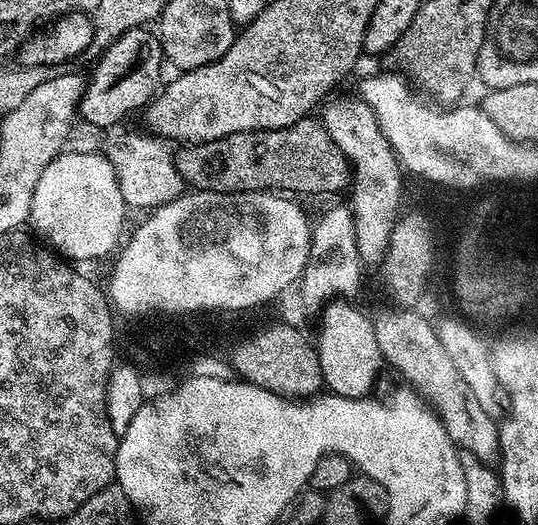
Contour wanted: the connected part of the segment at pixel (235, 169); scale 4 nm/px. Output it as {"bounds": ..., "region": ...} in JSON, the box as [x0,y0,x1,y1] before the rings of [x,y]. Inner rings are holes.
{"bounds":[174,116,352,196],"region":[[[308,116],[297,120],[293,124],[289,124],[285,128],[277,128],[276,130],[250,130],[249,132],[237,132],[229,136],[221,136],[217,140],[209,140],[208,142],[196,142],[194,144],[184,145],[176,151],[174,155],[175,167],[177,172],[181,172],[184,183],[188,187],[197,190],[212,190],[213,192],[237,192],[238,190],[270,190],[272,192],[286,192],[291,196],[300,196],[299,194],[335,194],[338,190],[346,191],[352,180],[352,168],[347,161],[341,149],[337,148],[337,144],[330,139],[329,134],[322,126],[319,120]]]}

